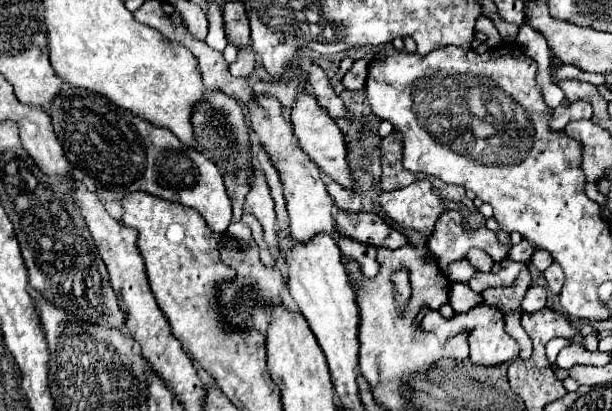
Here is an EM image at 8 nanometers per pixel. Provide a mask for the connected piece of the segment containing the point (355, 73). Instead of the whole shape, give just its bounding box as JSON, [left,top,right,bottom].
[340,55,374,91]

